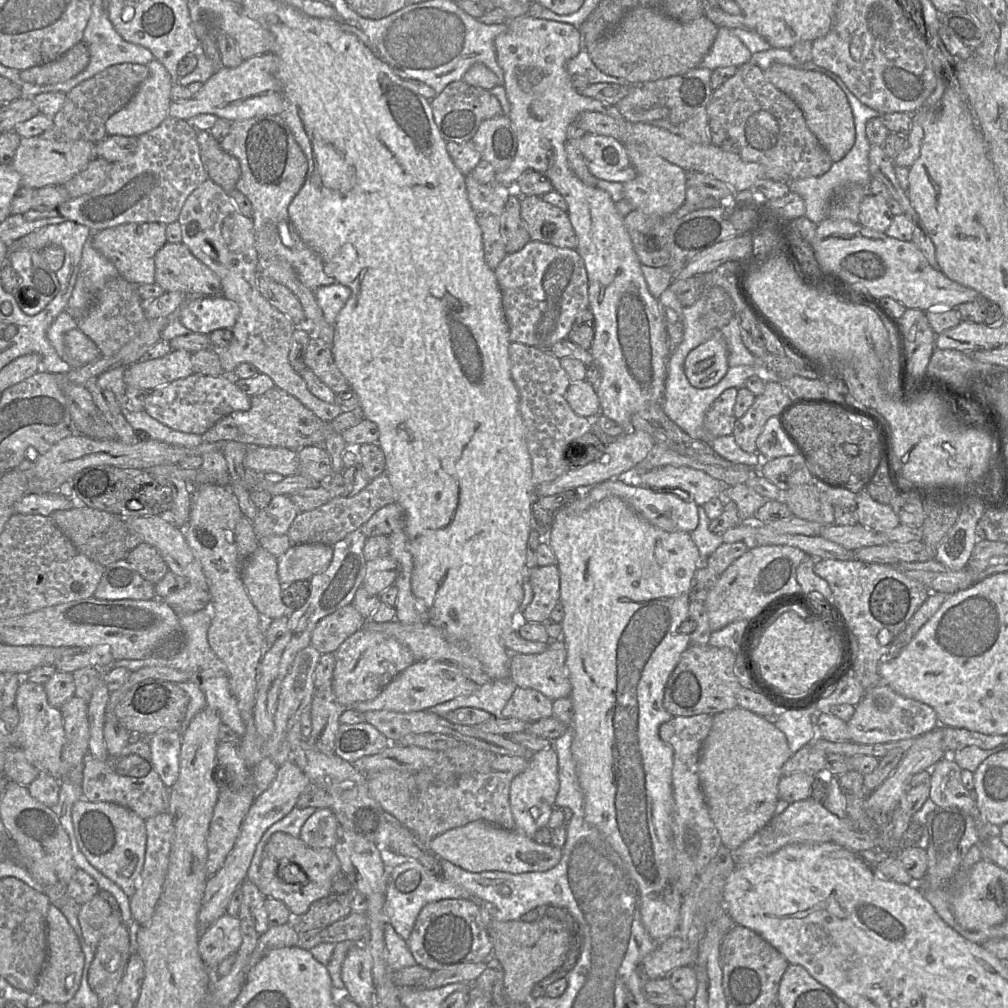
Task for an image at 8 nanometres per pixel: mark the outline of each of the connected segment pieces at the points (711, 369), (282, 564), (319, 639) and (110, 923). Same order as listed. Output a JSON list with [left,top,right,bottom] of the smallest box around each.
[[684,335,728,389],[278,544,333,586],[311,604,366,654],[78,890,122,950]]

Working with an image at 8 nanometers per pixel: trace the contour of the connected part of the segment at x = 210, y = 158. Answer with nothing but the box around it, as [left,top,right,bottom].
[197,131,241,193]

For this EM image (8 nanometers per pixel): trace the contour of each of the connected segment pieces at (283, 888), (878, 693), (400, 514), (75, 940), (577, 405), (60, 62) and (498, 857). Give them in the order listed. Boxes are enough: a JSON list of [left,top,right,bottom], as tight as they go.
[[256,832,340,917],[847,684,938,744],[361,503,406,538],[33,904,84,1004],[565,380,601,419],[19,41,89,85],[428,820,562,874]]

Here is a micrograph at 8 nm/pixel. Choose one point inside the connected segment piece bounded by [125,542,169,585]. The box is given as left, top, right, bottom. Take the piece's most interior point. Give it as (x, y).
(145, 559)

